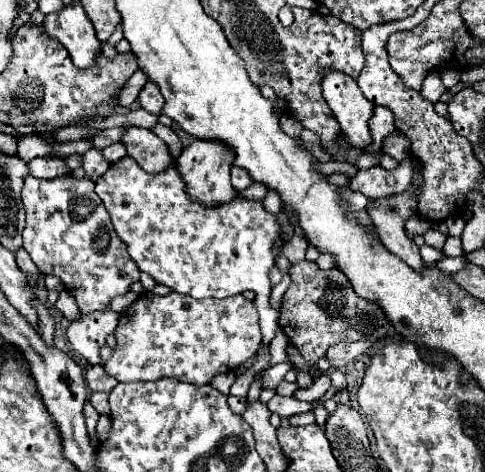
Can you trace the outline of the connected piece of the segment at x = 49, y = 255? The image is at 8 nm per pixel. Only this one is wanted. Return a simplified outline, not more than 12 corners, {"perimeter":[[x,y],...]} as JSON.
{"perimeter":[[24,179],[24,249],[84,315],[140,269],[94,181]]}

